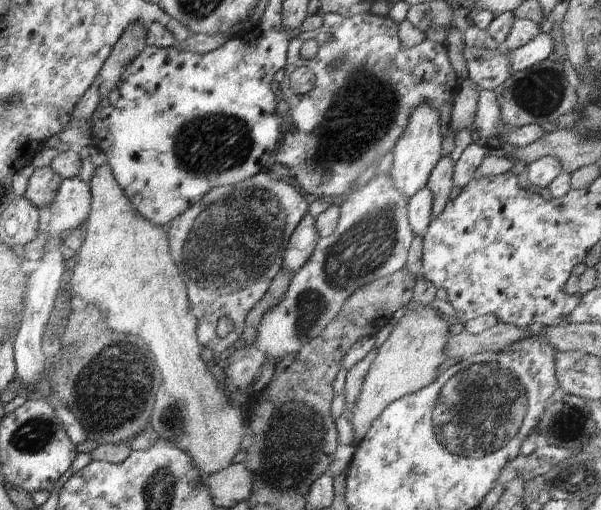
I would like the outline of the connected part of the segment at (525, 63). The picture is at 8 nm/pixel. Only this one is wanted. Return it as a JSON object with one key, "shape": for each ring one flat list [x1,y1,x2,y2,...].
{"shape":[[545,26,540,34,534,36,532,41,529,41,522,47,508,51,512,74,524,71,542,60,547,60,553,49,554,42,552,36]]}

